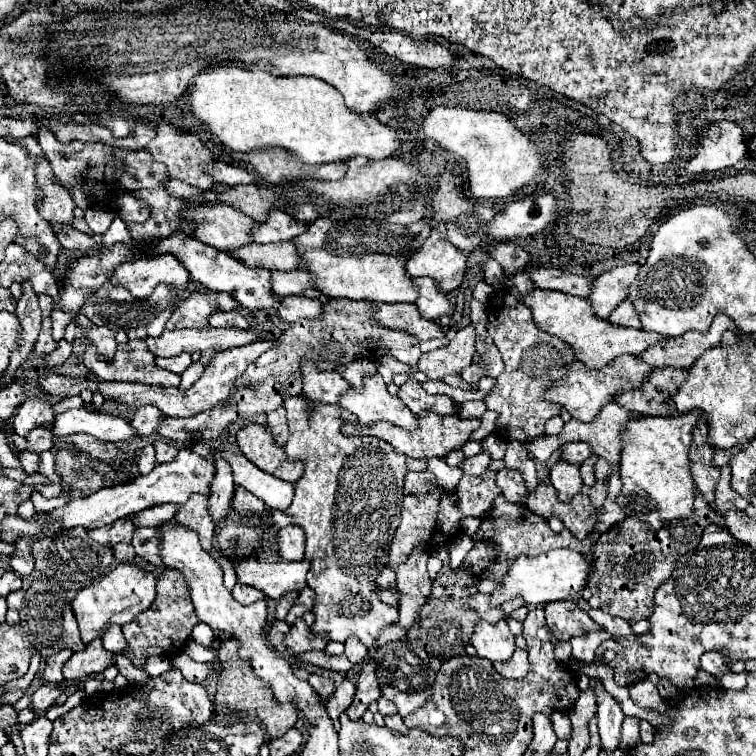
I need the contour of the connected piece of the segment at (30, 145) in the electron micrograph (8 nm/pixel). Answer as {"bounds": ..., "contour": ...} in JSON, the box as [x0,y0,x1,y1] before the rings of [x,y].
{"bounds":[5,136,43,156],"contour":[[[5,136],[5,140],[7,140],[7,142],[13,142],[13,144],[19,144],[19,146],[23,146],[23,148],[27,148],[31,154],[43,156],[43,150],[39,148],[39,144],[37,144],[35,138],[21,138],[21,140],[15,140],[15,138],[7,138],[7,136]]]}

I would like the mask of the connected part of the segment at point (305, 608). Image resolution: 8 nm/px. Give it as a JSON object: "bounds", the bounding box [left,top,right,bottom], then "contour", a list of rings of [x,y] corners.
{"bounds":[285,586,313,624],"contour":[[[307,586],[307,588],[299,594],[297,602],[293,604],[293,608],[289,610],[285,622],[287,622],[287,624],[293,624],[293,622],[295,622],[297,618],[301,618],[305,612],[311,612],[311,606],[313,606],[313,598],[311,598],[311,588]]]}

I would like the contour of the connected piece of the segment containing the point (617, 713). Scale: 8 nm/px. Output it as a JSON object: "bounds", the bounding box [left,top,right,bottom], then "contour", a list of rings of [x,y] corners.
{"bounds":[595,678,623,754],"contour":[[[595,678],[595,696],[597,696],[597,722],[599,722],[599,734],[601,734],[601,746],[607,754],[619,746],[621,736],[621,724],[623,724],[623,710],[615,702],[611,694],[605,692],[601,678]]]}

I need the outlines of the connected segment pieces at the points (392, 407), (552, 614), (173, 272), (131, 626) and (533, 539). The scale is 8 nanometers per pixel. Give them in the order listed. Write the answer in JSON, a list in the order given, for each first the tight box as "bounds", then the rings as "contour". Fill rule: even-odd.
[{"bounds":[339,374,417,430],"contour":[[[379,374],[365,376],[363,386],[353,386],[351,392],[341,396],[339,404],[351,410],[361,424],[369,424],[373,420],[387,420],[401,430],[417,430],[417,418],[397,396],[391,396],[387,392],[387,386]]]},{"bounds":[545,600,603,642],"contour":[[[573,600],[545,604],[545,620],[549,632],[559,642],[569,642],[573,636],[585,636],[591,630],[603,630]]]},{"bounds":[109,254,191,298],"contour":[[[161,254],[155,258],[139,258],[135,262],[123,262],[113,272],[113,278],[109,282],[113,286],[127,288],[135,298],[149,298],[153,288],[161,282],[185,290],[191,276],[185,270],[185,266],[173,258],[173,254]]]},{"bounds":[121,568,199,670],"contour":[[[167,568],[159,576],[157,598],[155,598],[153,606],[149,610],[141,612],[133,622],[123,626],[123,636],[127,640],[127,650],[121,652],[121,654],[127,656],[135,668],[141,668],[141,670],[145,668],[145,660],[149,656],[175,658],[177,654],[183,652],[183,646],[191,640],[191,630],[193,630],[195,624],[199,624],[199,618],[193,610],[187,582],[177,570]]]},{"bounds":[475,496,595,578],"contour":[[[499,496],[495,500],[495,506],[493,506],[491,514],[483,518],[481,530],[475,536],[475,540],[493,540],[495,542],[495,546],[497,546],[497,560],[489,566],[485,576],[497,576],[497,578],[505,576],[505,570],[513,564],[513,558],[519,558],[521,554],[529,554],[529,558],[535,558],[537,554],[545,554],[545,552],[555,550],[555,548],[571,548],[571,550],[577,550],[581,554],[589,554],[591,548],[593,548],[593,538],[595,536],[589,534],[587,538],[579,540],[579,538],[573,538],[573,534],[569,534],[569,530],[563,530],[561,534],[555,534],[549,528],[547,520],[535,516],[525,506],[507,502],[503,496]]]}]

